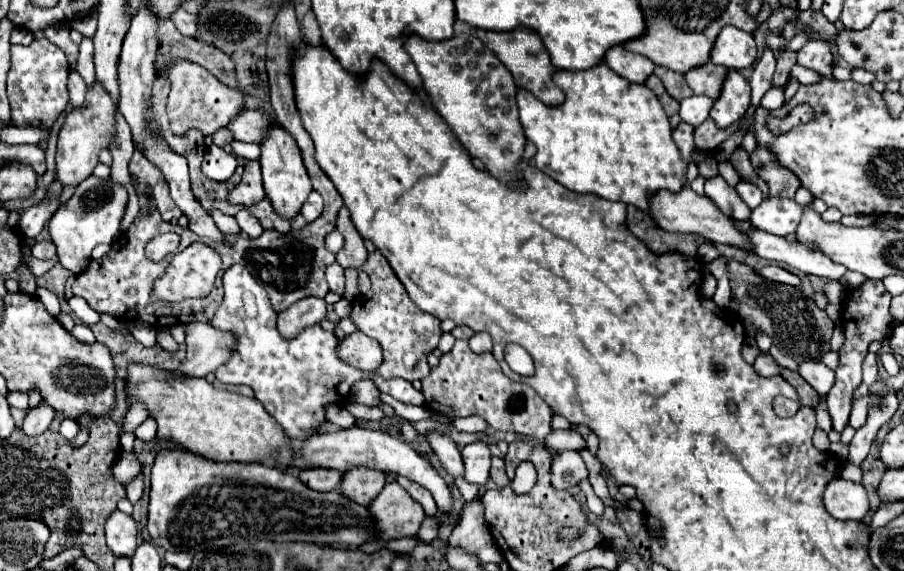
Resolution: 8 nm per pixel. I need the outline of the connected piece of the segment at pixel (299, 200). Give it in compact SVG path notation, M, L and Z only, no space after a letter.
M272 126L268 140L264 140L260 144L262 148L262 156L260 156L260 164L262 164L262 178L264 178L264 190L266 190L266 198L272 202L272 208L278 212L280 218L284 220L294 220L308 194L312 192L312 184L310 184L310 176L304 168L304 162L300 158L300 148L296 146L296 142L292 142L290 134L284 134L284 130L280 130L280 126Z

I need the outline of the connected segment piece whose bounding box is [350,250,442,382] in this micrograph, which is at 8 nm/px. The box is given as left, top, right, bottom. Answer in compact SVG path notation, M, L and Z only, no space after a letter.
M376 250L368 256L362 270L370 276L372 290L360 300L362 308L352 308L350 320L356 324L356 328L360 332L364 332L366 336L380 342L384 360L378 368L378 374L384 376L386 380L398 376L408 382L426 378L430 372L426 358L430 352L434 352L438 348L438 342L442 336L440 320L428 316L428 324L420 324L422 310L410 300L404 284L398 280L394 270L388 266L388 260L380 254L380 250Z

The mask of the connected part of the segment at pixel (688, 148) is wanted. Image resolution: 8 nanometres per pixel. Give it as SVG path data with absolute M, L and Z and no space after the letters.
M680 122L680 126L674 130L672 136L674 136L676 146L678 146L680 152L682 152L682 158L684 158L686 162L692 162L690 154L692 154L692 150L694 150L694 126L690 126L690 124L686 124L686 122Z

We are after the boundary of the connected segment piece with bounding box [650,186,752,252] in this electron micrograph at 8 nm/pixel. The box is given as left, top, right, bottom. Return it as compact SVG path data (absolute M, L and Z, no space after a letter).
M684 186L684 190L676 192L676 194L668 194L668 190L660 190L660 194L652 194L650 216L666 232L700 234L708 242L718 242L718 244L726 244L726 246L734 246L734 248L742 248L746 252L752 252L752 244L750 244L748 236L734 226L734 220L730 216L722 214L720 208L708 196L698 196L696 192L692 192L690 186Z

